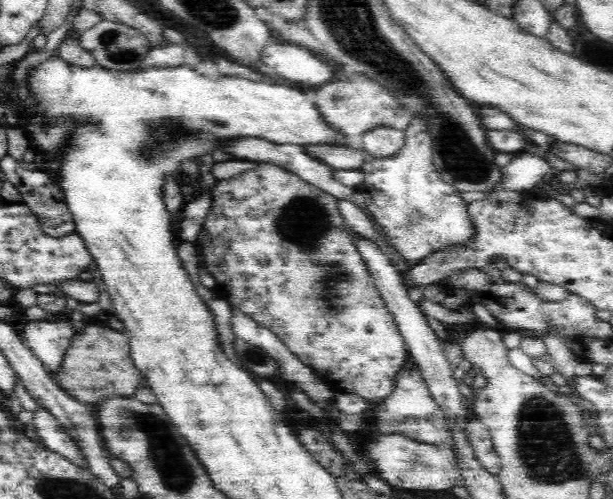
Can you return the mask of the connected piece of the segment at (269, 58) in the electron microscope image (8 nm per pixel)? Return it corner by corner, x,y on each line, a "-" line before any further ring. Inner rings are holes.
270,43
261,54
261,69
269,75
275,71
277,77
289,79
296,87
299,87
297,83
303,83
303,88
316,88
331,82
334,71
313,53
291,43

